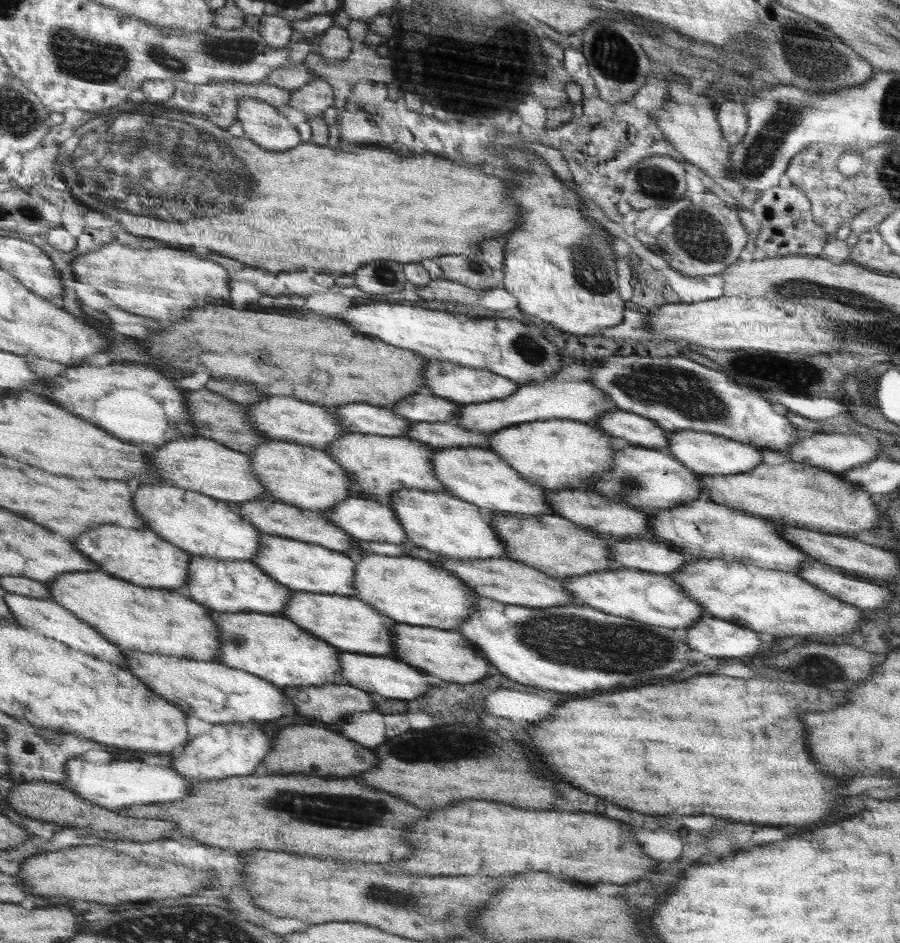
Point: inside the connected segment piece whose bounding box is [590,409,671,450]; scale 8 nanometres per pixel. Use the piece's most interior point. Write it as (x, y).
(628, 428)

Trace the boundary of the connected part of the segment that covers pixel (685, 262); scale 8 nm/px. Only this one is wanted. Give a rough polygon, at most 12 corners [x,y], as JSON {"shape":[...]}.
{"shape":[[710,191],[638,212],[634,234],[672,270],[722,274],[746,246]]}

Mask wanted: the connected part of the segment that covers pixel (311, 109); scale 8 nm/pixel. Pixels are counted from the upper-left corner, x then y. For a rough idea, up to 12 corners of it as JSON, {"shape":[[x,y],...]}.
{"shape":[[324,79],[291,91],[289,106],[306,120],[333,106],[331,84]]}

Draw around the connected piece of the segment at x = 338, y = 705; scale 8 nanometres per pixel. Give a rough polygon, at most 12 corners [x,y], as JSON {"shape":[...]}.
{"shape":[[349,684],[292,686],[296,714],[336,723],[377,711],[374,694]]}

